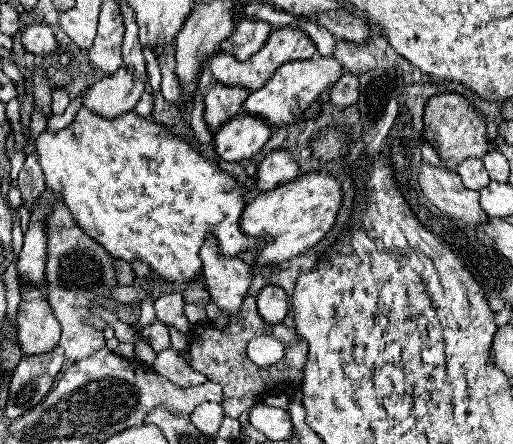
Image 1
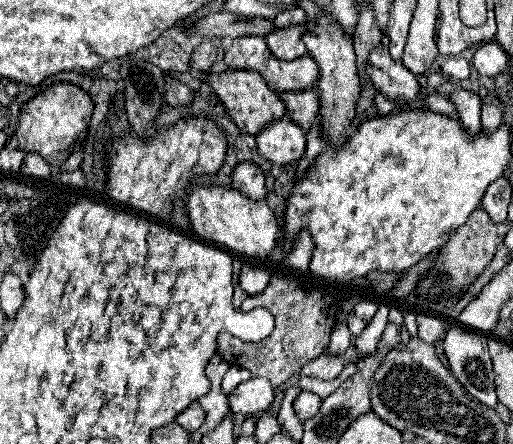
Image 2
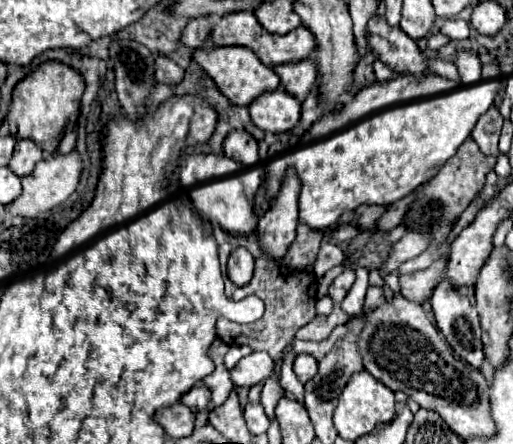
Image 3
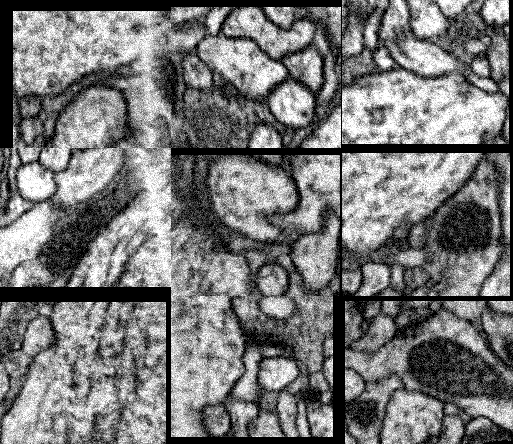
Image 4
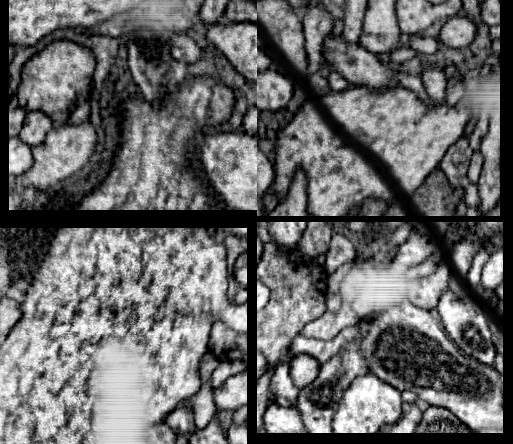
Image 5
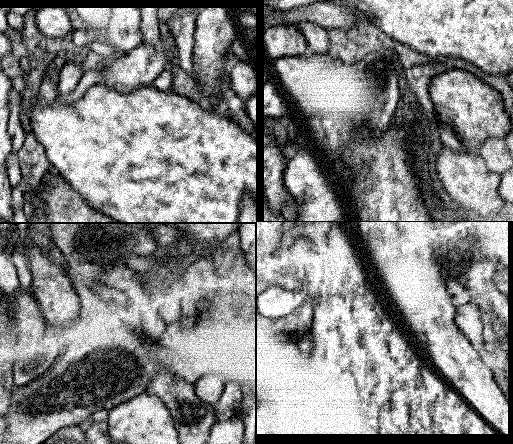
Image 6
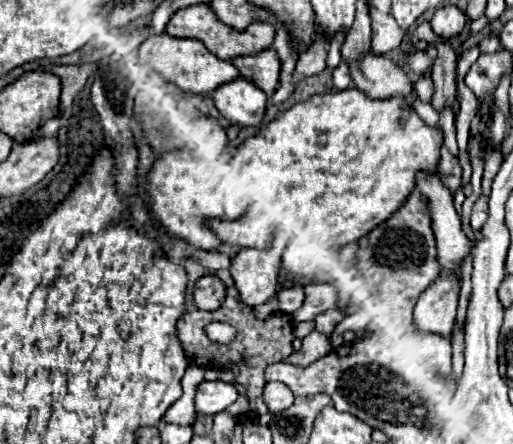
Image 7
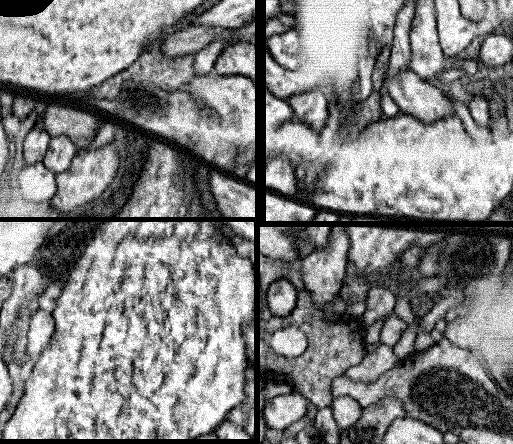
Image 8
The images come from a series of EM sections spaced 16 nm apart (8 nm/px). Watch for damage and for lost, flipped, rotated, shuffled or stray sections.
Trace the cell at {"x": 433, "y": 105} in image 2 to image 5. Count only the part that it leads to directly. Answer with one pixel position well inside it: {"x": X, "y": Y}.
{"x": 410, "y": 81}

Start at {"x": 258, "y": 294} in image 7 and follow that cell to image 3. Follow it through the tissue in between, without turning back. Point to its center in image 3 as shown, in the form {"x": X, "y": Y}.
{"x": 276, "y": 231}

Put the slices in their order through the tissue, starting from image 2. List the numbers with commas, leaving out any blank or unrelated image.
2, 3, 5, 6, 8, 1, 4, 7

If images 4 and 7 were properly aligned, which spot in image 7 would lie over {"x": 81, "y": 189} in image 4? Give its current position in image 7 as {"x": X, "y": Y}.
{"x": 16, "y": 182}

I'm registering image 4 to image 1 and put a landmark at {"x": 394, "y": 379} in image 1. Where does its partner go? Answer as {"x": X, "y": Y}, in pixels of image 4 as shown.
{"x": 158, "y": 354}

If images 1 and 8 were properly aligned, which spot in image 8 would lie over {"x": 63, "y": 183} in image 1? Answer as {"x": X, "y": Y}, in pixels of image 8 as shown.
{"x": 493, "y": 190}

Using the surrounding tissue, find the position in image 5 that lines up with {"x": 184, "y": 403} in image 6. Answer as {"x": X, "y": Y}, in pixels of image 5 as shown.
{"x": 328, "y": 385}

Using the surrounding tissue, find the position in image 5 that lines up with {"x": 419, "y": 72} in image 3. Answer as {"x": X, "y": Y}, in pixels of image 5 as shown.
{"x": 379, "y": 82}

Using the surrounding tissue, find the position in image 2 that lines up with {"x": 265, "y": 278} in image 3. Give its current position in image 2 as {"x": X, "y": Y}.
{"x": 281, "y": 288}

